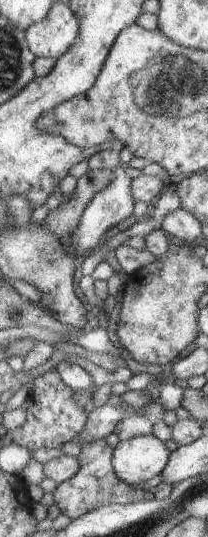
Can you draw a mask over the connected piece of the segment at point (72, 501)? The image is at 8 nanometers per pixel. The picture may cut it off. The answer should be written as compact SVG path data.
M104 438L84 444L79 458L81 470L72 479L57 484L52 493L54 494L55 505L73 520L105 505L128 505L156 499L153 489L142 491L141 488L130 487L130 484L121 480L113 466L114 449L106 443Z

